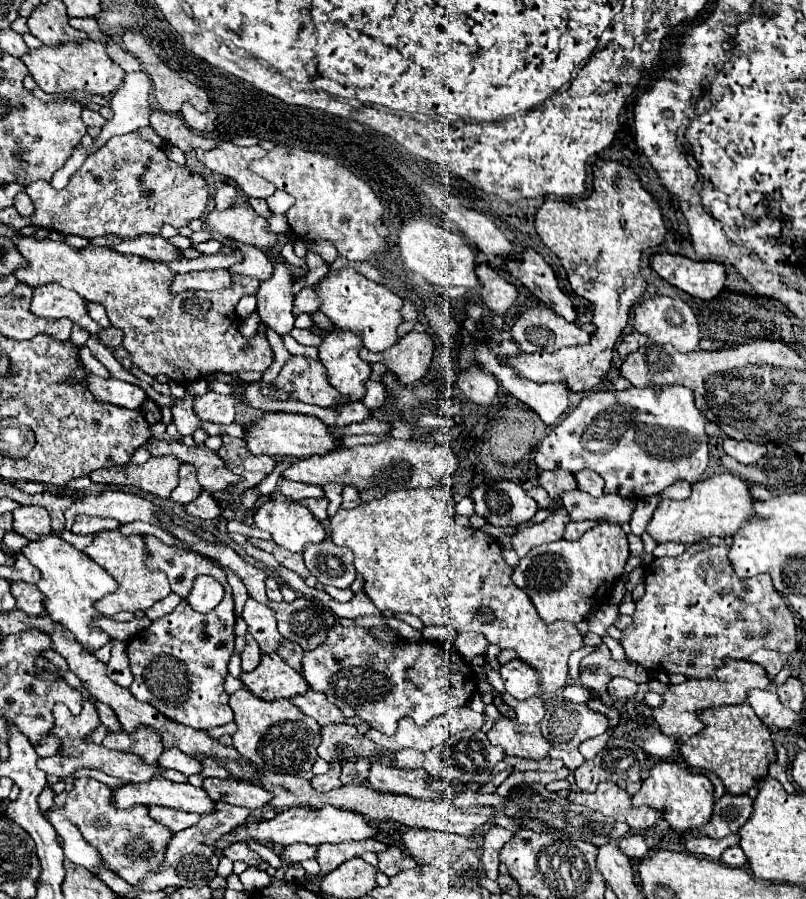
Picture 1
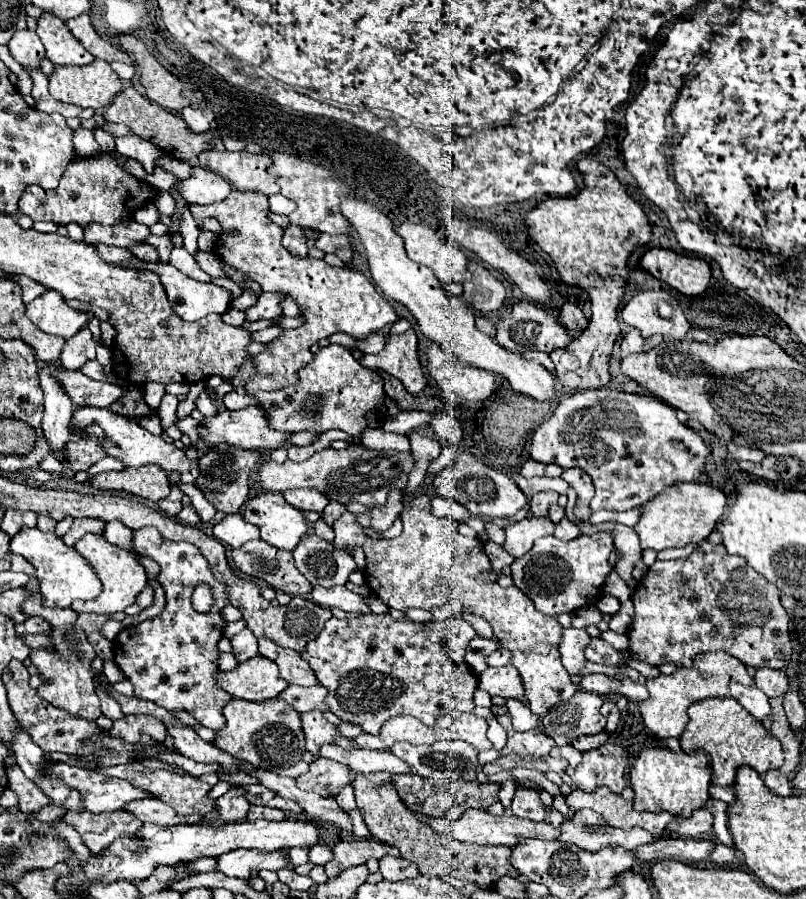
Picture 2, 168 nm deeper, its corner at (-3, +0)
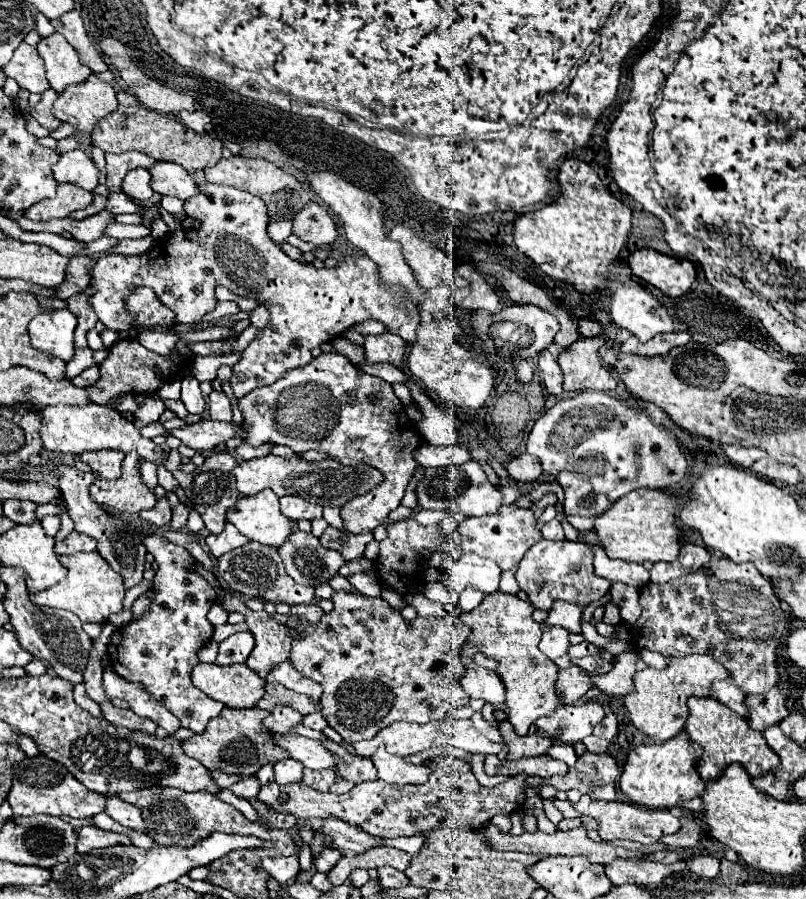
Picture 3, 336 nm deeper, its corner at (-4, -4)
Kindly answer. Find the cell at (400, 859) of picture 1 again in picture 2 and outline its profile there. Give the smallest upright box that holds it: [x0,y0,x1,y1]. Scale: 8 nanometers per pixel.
[380,857,418,881]

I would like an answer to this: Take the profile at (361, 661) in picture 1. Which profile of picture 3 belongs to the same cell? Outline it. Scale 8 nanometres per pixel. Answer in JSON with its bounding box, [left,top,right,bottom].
[289,591,471,743]

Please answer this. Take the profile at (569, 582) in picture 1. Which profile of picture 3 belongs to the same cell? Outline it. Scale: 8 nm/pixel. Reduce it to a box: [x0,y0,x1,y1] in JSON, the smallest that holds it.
[515,541,611,611]

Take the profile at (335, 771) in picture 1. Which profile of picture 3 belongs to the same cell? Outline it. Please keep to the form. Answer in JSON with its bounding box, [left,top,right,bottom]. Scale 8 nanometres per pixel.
[301,769,337,791]

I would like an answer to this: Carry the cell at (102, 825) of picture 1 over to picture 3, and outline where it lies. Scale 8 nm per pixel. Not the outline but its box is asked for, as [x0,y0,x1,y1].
[77,825,131,853]

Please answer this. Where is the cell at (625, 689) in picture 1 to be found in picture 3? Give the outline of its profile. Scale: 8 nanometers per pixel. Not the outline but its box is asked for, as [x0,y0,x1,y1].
[559,665,593,705]

